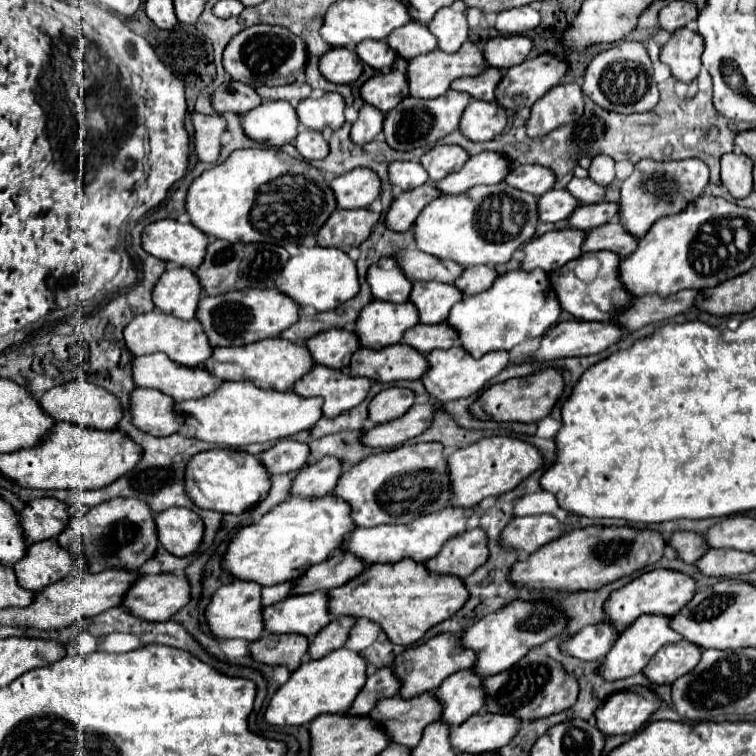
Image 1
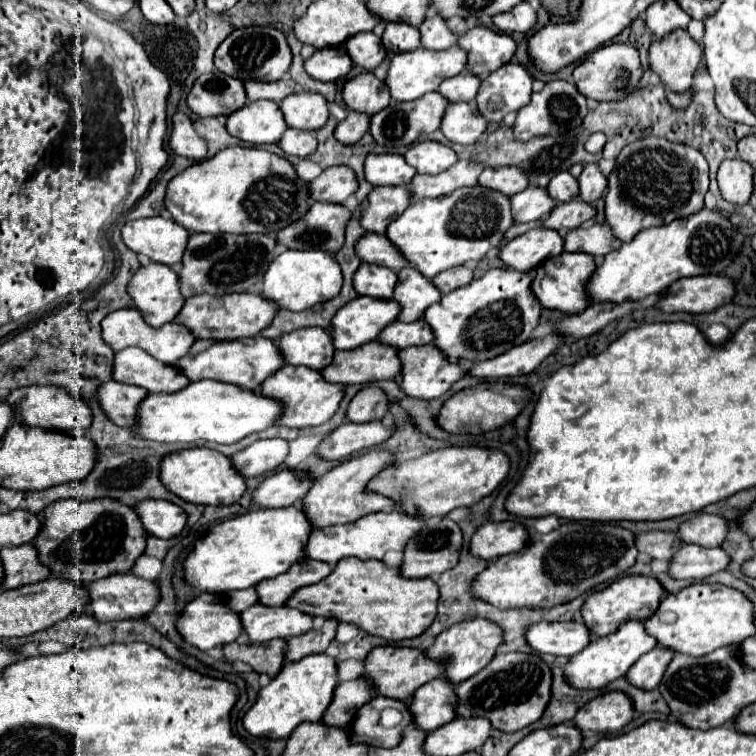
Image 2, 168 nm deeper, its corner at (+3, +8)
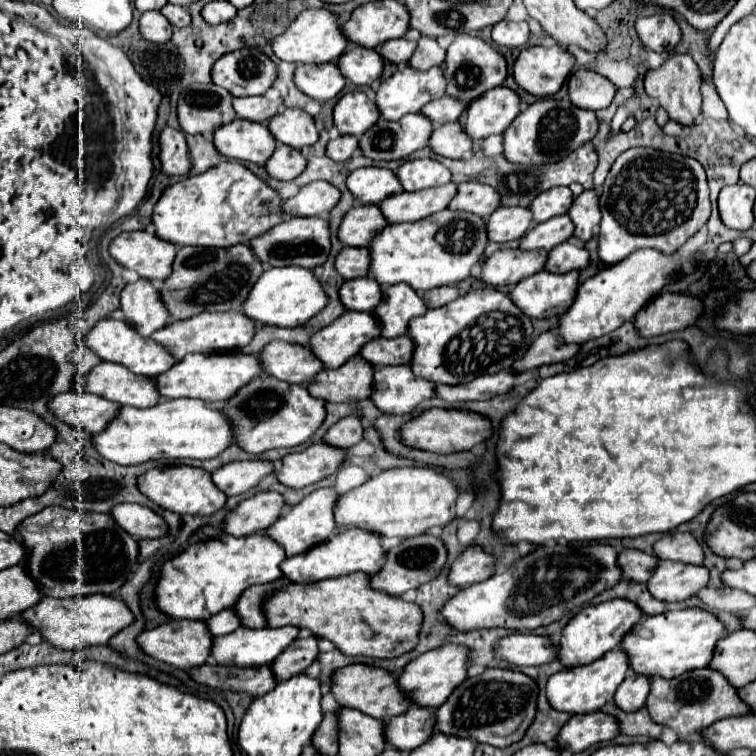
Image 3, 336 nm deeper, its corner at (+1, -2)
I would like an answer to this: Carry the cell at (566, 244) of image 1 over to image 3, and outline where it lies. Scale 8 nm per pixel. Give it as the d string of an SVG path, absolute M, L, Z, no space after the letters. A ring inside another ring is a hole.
M508 250L494 252L478 276L490 286L516 286L526 276L542 272L546 268L546 250Z

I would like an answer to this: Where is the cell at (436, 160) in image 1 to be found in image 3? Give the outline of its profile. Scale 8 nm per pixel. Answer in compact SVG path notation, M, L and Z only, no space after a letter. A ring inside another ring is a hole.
M434 158L408 160L398 168L396 174L398 174L404 190L408 190L408 192L448 184L450 176L452 176L450 170Z

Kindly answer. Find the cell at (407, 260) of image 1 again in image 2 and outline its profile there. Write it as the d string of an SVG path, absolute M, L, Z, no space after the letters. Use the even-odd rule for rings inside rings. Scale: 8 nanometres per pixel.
M366 232L366 236L362 236L356 242L354 252L360 258L360 262L388 266L392 270L404 268L404 260L400 260L400 256L396 256L396 252L392 252L392 244L388 244L388 240L384 240L382 234Z

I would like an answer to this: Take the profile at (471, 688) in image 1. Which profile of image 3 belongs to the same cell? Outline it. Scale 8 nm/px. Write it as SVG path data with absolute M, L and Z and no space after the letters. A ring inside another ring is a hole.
M412 704L406 714L394 716L386 722L386 740L394 748L410 752L422 746L434 734L434 726L436 710Z

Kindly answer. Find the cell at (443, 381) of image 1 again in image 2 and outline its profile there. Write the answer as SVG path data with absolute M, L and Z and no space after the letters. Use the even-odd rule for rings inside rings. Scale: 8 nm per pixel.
M432 344L398 350L398 358L400 358L402 368L400 368L398 376L394 378L394 382L400 386L400 390L408 398L420 398L420 400L438 398L444 392L448 392L456 380L464 378L464 368L460 364L448 364L448 360L444 360L444 354L440 350L436 350Z

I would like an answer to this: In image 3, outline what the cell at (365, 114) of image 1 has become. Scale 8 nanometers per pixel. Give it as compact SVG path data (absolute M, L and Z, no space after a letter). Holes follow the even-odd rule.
M340 136L340 138L328 142L326 154L332 160L340 162L340 160L348 160L356 150L358 150L358 138L354 138L354 136Z

